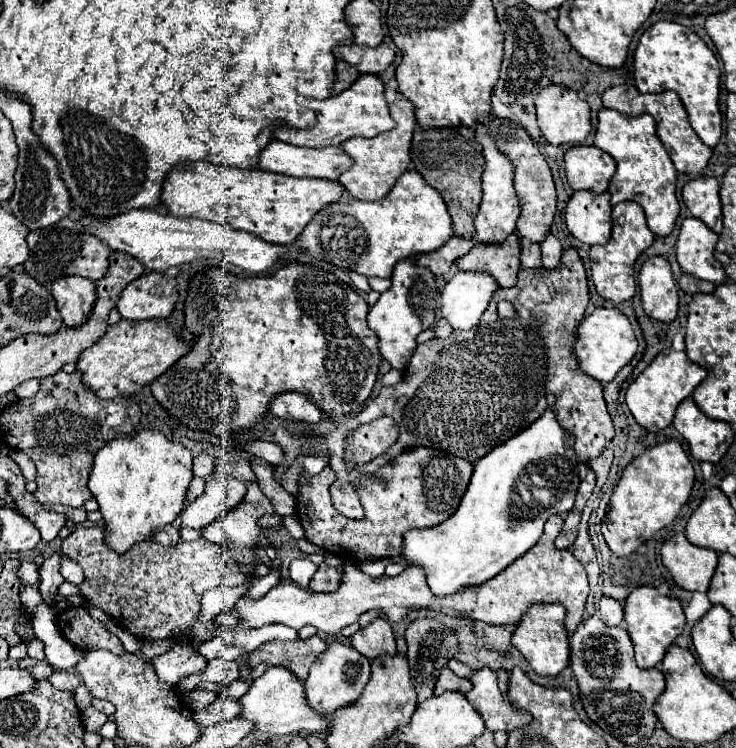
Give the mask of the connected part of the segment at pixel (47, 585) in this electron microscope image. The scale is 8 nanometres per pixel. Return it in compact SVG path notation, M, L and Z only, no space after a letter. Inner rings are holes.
M55 551L41 565L41 595L47 605L53 605L53 597L57 593L57 587L63 583L63 575L59 571L63 557L65 555L61 551Z

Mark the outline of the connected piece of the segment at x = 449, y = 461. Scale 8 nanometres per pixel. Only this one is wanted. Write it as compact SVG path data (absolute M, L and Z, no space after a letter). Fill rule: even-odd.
M415 447L401 453L395 461L379 469L377 475L364 474L355 482L355 488L363 509L365 519L347 519L337 513L331 505L329 487L333 481L331 469L325 467L319 475L301 475L299 495L296 496L295 515L305 531L305 539L317 547L343 557L347 563L361 565L363 561L385 559L401 553L401 535L409 529L435 527L449 519L469 485L473 475L473 465L467 459L455 457L447 451L433 447ZM311 523L311 527L309 527Z

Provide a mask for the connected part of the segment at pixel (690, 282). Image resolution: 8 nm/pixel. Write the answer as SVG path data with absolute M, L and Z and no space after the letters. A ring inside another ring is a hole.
M687 273L679 279L679 285L681 285L681 289L683 289L685 293L689 293L689 295L693 295L693 293L711 293L711 291L715 291L715 283L701 281L701 279L691 277L691 275L687 275Z

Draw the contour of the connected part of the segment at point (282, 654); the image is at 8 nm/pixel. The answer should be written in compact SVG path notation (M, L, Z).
M313 635L309 639L295 639L295 641L269 641L255 649L251 657L251 667L259 663L267 665L283 665L291 669L301 681L307 679L309 667L317 659L319 653L323 653L327 643L319 637Z

